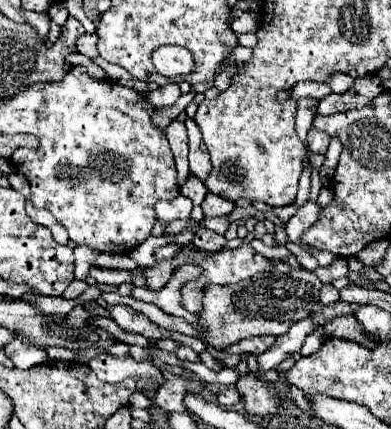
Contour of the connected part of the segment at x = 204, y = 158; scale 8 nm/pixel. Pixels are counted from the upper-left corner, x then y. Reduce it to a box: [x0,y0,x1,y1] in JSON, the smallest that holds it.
[184,118,212,182]

